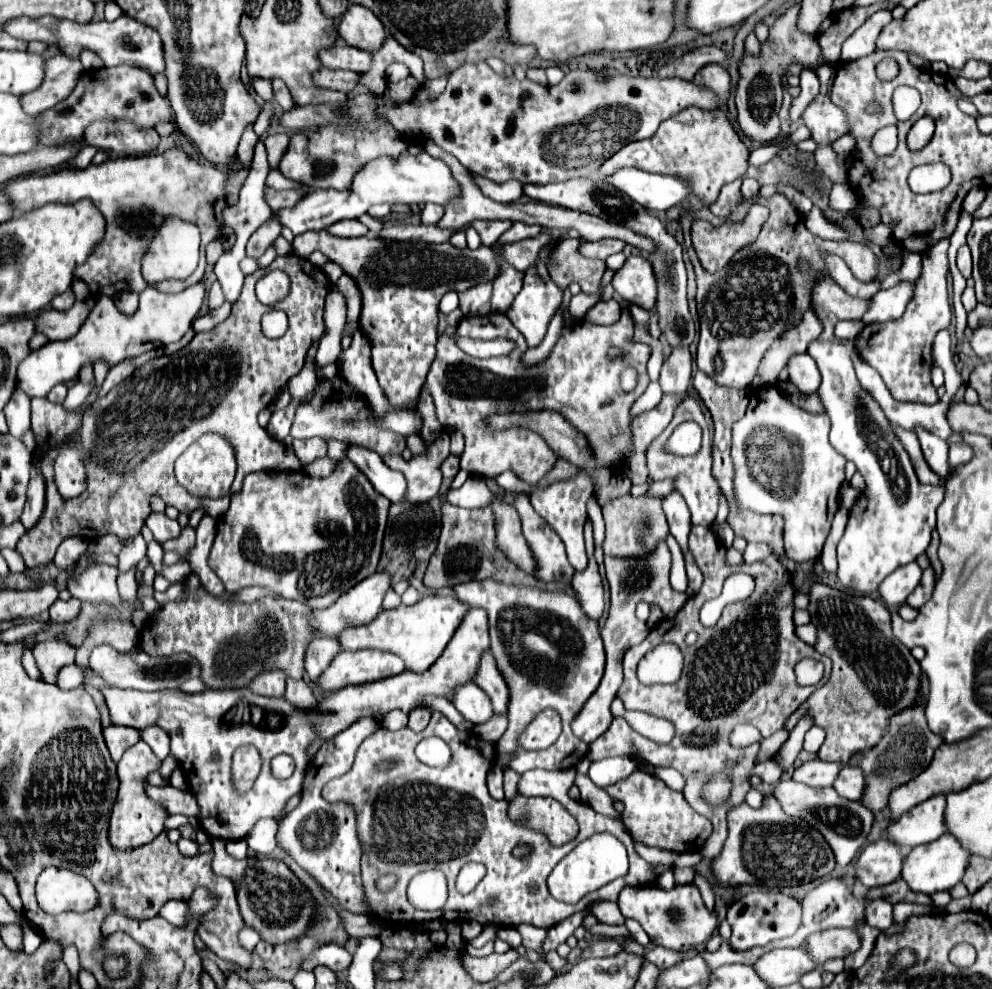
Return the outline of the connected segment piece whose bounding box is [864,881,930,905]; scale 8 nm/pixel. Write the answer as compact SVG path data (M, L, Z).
M894 881L894 883L890 883L890 885L870 889L870 891L864 895L864 899L866 899L866 901L884 899L884 901L888 901L888 903L912 901L912 903L930 905L930 897L928 897L928 895L924 895L924 893L912 893L912 891L908 889L908 885L904 885L904 881Z

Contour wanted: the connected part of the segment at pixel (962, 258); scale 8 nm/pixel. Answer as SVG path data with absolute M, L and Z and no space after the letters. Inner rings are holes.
M962 245L958 249L958 257L956 257L956 265L960 269L960 273L970 279L972 277L972 257L970 257L970 249L966 245Z

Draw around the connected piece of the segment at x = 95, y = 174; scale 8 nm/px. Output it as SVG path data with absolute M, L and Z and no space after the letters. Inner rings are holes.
M172 147L164 153L146 153L146 155L138 155L138 157L120 157L120 159L108 159L102 165L90 165L86 169L62 169L50 175L26 175L20 179L12 179L8 181L8 185L2 189L2 193L8 197L8 201L12 203L14 209L18 211L32 211L38 209L46 203L76 203L82 199L90 199L100 213L104 215L106 221L106 231L104 231L104 239L92 249L90 257L86 263L82 263L80 267L76 267L74 275L80 277L84 283L88 283L90 291L94 297L100 295L116 295L118 291L134 291L140 293L148 284L140 273L140 259L152 239L154 233L154 223L160 223L164 215L176 215L184 221L190 221L194 225L200 227L202 233L202 245L200 245L200 263L198 269L185 281L179 282L179 287L174 289L174 285L165 281L165 292L178 293L185 288L194 285L194 281L204 277L204 269L206 269L207 261L204 255L204 247L218 239L218 229L222 225L222 209L228 205L226 203L226 187L228 181L228 173L214 167L214 165L202 165L200 161L196 161L194 157L186 155L182 149Z

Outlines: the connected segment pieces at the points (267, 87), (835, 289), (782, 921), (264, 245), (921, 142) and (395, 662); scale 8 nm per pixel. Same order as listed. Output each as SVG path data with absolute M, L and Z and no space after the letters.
M254 79L254 89L264 101L274 99L274 89L272 89L272 83L268 79Z
M822 275L822 277L820 277L818 281L816 281L816 285L812 287L812 301L810 301L810 303L812 303L812 309L814 309L814 313L816 313L816 317L818 317L818 319L820 319L820 323L824 325L824 331L822 331L822 335L820 335L818 339L820 339L820 341L838 341L838 342L846 343L847 342L846 340L840 341L834 336L835 325L836 323L838 323L838 321L840 321L840 319L862 319L862 315L864 315L864 309L866 309L866 303L868 303L868 299L858 299L858 297L852 297L852 295L848 295L848 293L846 293L844 289L840 289L840 287L838 287L838 285L836 285L836 283L834 283L834 281L830 279L830 277L826 277L826 275Z
M752 891L752 893L746 893L728 909L728 921L732 925L730 945L734 949L746 951L756 945L766 945L770 941L794 935L800 925L800 903L782 893Z
M268 219L264 225L260 225L254 233L252 233L252 237L250 237L250 241L248 241L248 245L246 245L246 255L248 257L262 257L264 255L264 251L274 243L274 239L280 235L280 225L278 225L278 221L276 219Z
M932 117L918 119L912 125L912 129L908 131L908 149L910 151L920 151L932 139L932 133L934 133L934 121L932 121Z
M340 651L326 671L318 677L318 685L324 691L338 691L346 685L362 685L378 679L386 679L404 671L406 665L400 657L384 651Z

